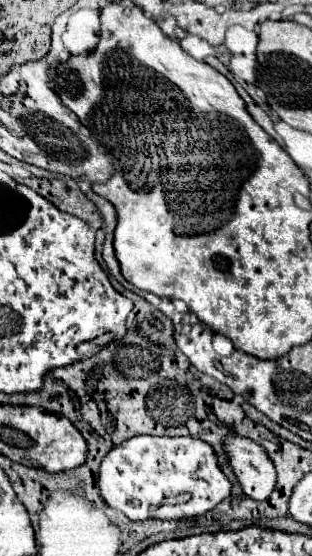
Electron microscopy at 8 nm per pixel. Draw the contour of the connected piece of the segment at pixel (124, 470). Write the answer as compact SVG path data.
M136 436L112 448L100 464L100 494L110 508L124 512L130 520L162 520L162 506L182 506L182 518L196 518L218 506L231 495L232 483L218 466L218 458L208 442L198 438L166 438L166 436Z

